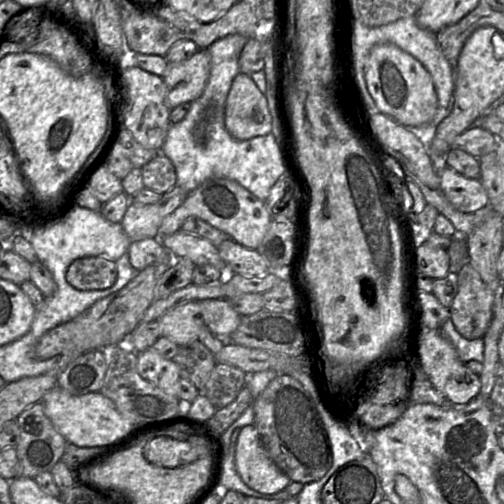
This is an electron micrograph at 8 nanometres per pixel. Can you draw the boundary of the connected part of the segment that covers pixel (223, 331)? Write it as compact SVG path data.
M206 299L200 301L205 325L215 334L230 341L242 316L236 312L229 299Z

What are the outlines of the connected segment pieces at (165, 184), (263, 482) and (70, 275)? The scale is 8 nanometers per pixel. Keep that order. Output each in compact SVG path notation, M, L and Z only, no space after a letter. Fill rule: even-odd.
M163 153L158 154L141 169L145 188L165 194L177 185L175 166Z
M254 425L244 426L240 431L235 464L243 482L262 494L278 493L292 482L267 454Z
M91 256L74 260L67 269L66 279L77 290L104 290L114 285L117 274L116 261Z

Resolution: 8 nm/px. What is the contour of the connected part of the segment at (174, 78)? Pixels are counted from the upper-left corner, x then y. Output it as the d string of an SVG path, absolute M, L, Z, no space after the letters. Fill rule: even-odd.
M199 49L191 58L180 63L168 63L162 78L167 86L168 107L171 111L182 103L193 102L203 94L210 76L210 68L211 56L208 49Z

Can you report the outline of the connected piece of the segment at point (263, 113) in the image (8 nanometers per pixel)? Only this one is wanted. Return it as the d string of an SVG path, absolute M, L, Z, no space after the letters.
M239 72L234 78L225 106L225 124L237 140L249 140L272 133L269 101L250 75Z

